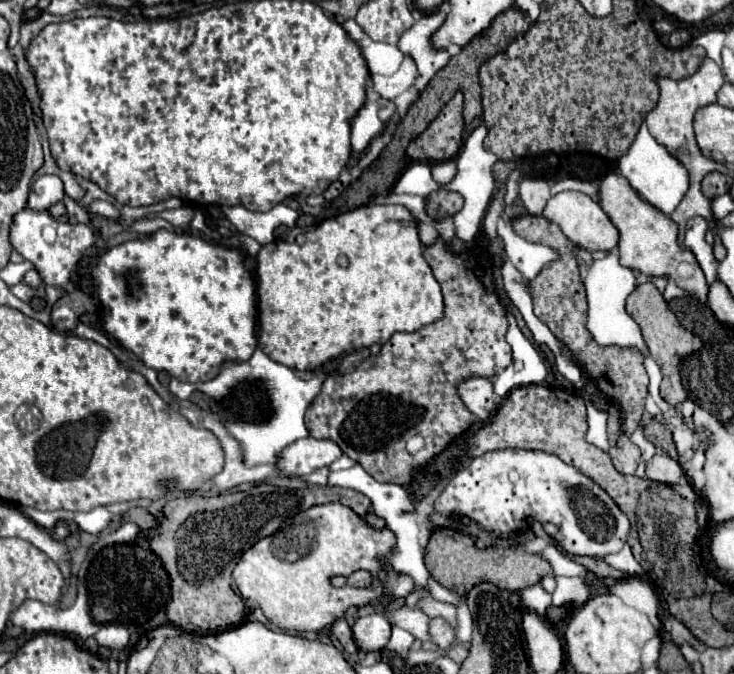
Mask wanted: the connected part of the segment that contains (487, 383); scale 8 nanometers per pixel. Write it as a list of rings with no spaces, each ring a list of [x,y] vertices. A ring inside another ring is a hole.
[[[468,377],[458,381],[458,395],[466,409],[478,419],[486,421],[496,411],[500,397],[494,393],[490,377]]]

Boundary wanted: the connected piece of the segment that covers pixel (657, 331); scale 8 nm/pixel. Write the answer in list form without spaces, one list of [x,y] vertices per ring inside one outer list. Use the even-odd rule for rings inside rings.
[[[642,283],[634,289],[634,293],[630,293],[628,297],[628,303],[626,303],[626,311],[630,313],[630,317],[640,325],[642,329],[642,335],[644,335],[644,341],[650,349],[650,357],[660,365],[662,373],[664,373],[664,379],[662,379],[662,385],[660,385],[660,393],[662,397],[670,403],[670,405],[678,405],[686,399],[686,391],[682,387],[682,381],[680,381],[680,361],[684,355],[690,355],[692,351],[700,349],[702,343],[698,337],[694,337],[692,333],[688,333],[680,321],[676,319],[676,315],[668,309],[662,293],[654,287],[654,283]]]

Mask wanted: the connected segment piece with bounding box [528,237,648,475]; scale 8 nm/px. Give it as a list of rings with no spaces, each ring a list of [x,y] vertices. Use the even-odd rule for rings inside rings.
[[[564,237],[564,245],[568,245],[568,251],[544,267],[542,273],[538,273],[536,279],[528,283],[532,301],[534,301],[534,315],[544,321],[554,337],[558,339],[562,353],[572,359],[572,363],[586,369],[586,373],[598,383],[598,389],[610,397],[616,405],[620,405],[622,411],[622,435],[614,447],[610,447],[608,455],[612,457],[614,467],[624,475],[634,475],[636,465],[640,461],[640,449],[630,441],[630,435],[640,425],[642,413],[644,413],[644,401],[648,395],[648,375],[644,371],[644,357],[632,349],[618,349],[618,347],[600,347],[596,345],[594,337],[586,329],[586,293],[584,285],[578,273],[578,263],[574,259],[574,243],[570,243]]]

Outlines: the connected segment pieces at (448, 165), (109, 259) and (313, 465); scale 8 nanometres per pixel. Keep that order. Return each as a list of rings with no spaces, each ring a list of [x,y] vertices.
[[[454,159],[436,163],[436,165],[432,165],[431,173],[434,181],[452,181],[452,177],[456,175],[456,163],[454,163]]]
[[[160,229],[146,241],[128,241],[112,247],[94,269],[90,267],[90,273],[98,285],[108,335],[140,357],[146,367],[168,371],[180,381],[210,381],[226,359],[248,361],[258,345],[254,281],[244,269],[242,253],[238,251],[214,249],[212,243],[200,237]]]
[[[304,437],[298,439],[296,443],[288,445],[282,451],[282,457],[278,461],[278,467],[286,475],[308,475],[320,467],[328,467],[336,459],[340,459],[342,449],[338,449],[336,441],[330,439],[314,439],[314,437]]]

